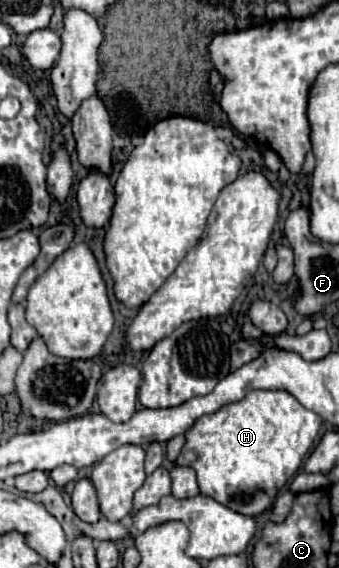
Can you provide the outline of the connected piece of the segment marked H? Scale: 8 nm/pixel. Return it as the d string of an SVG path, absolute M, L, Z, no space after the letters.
M253 390L243 400L221 406L213 414L205 414L193 422L193 426L185 432L185 446L175 464L189 466L197 472L197 484L201 494L211 496L219 504L227 506L233 512L243 516L259 518L265 510L269 510L279 494L279 490L293 480L297 474L305 454L313 446L319 430L323 426L323 418L313 410L307 410L285 390Z

